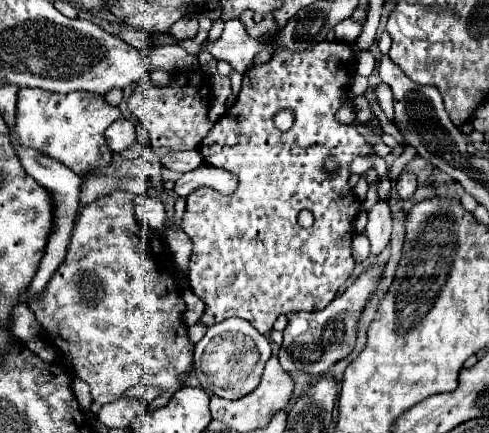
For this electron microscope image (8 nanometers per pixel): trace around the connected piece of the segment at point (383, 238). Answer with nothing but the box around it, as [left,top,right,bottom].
[365,200,391,254]

